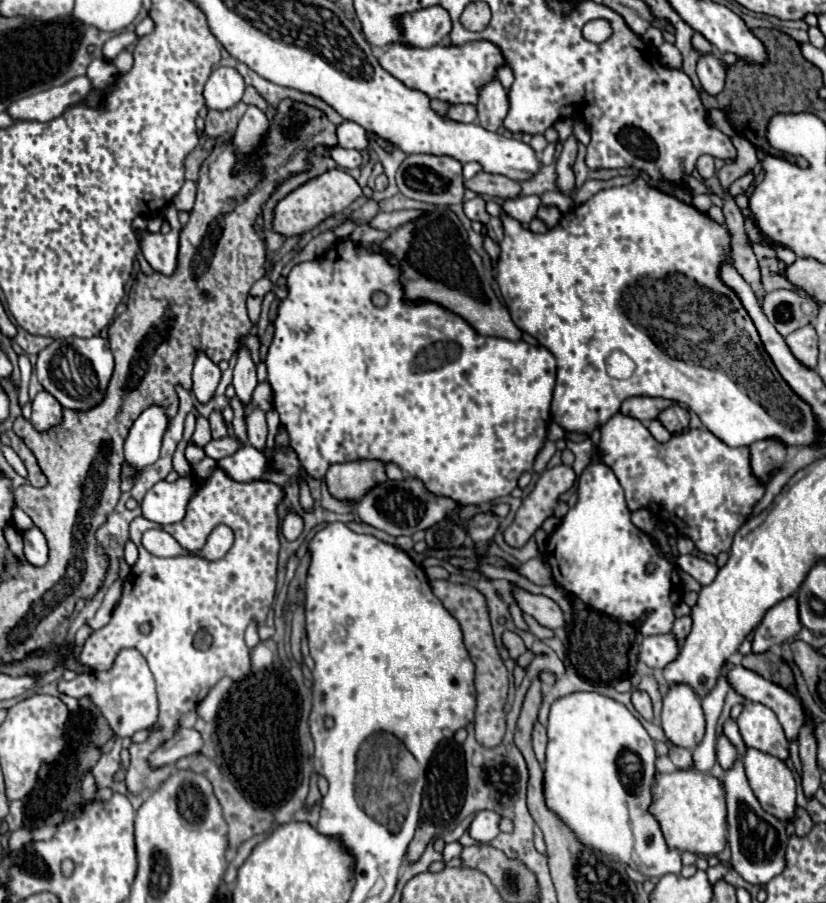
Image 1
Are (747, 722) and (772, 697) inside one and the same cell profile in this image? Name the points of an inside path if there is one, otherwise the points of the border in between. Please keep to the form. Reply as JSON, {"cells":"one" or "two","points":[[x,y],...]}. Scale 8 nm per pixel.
{"cells":"two","points":[[747,699],[768,706],[778,717],[778,722],[780,722],[781,727],[784,729],[786,738],[790,741]]}

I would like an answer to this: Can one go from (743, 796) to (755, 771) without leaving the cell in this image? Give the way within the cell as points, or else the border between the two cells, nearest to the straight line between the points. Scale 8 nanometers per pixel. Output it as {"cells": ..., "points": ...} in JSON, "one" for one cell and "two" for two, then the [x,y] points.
{"cells":"two","points":[[741,759],[750,788],[752,788],[754,796],[760,801],[762,808],[785,823]]}

